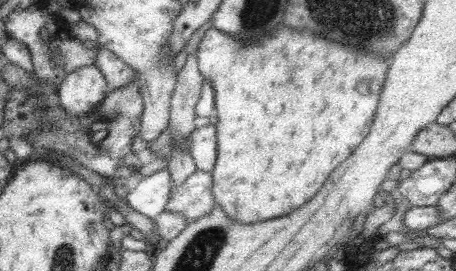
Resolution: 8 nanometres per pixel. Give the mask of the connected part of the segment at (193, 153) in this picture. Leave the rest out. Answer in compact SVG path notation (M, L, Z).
M207 124L207 126L194 128L187 148L196 170L211 173L217 153L216 126Z

